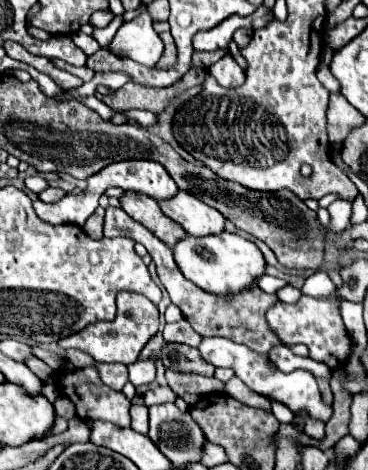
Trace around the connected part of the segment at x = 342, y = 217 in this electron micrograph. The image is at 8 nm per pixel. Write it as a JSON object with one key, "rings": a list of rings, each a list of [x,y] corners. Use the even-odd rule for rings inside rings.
{"rings":[[[338,199],[334,201],[332,205],[328,205],[328,211],[330,211],[330,217],[332,217],[332,223],[330,223],[330,231],[342,231],[348,227],[350,223],[350,215],[352,215],[352,203],[348,203],[346,199]]]}

